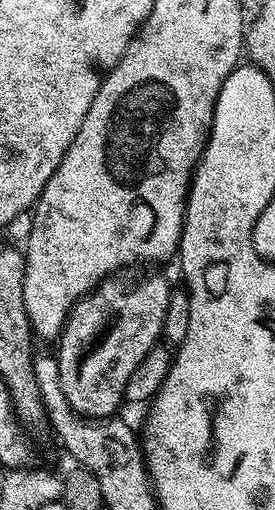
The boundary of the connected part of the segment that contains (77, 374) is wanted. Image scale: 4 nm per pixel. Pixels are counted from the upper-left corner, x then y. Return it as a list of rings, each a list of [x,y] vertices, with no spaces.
[[[144,274],[141,278],[109,276],[91,290],[85,298],[79,298],[68,314],[68,322],[61,332],[58,345],[62,390],[70,406],[84,417],[111,418],[124,402],[126,384],[134,376],[134,368],[142,364],[144,357],[161,341],[164,333],[166,310],[170,304],[172,286],[160,274]]]

